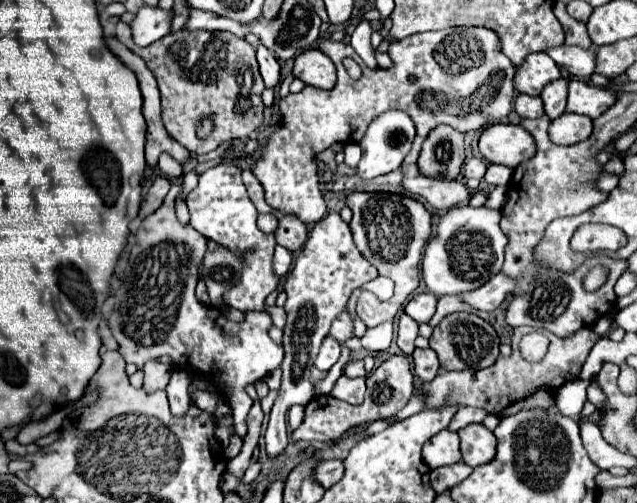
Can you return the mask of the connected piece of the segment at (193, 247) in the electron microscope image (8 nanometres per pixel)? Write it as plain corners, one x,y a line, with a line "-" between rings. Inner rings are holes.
173,184
169,194
165,196
165,202
157,212
147,216
141,222
141,232
135,232
135,240
127,248
129,262
119,262
115,268
115,276
109,284
109,294
103,306
103,316
109,324
109,330
113,338
119,344
119,352
125,362
133,362
139,368
159,356
169,356
177,368
183,370
197,370
203,376
207,376
209,382
223,384
223,394
229,398
233,408
233,424
235,434
239,438
247,436
247,414
253,404
253,400
247,396
245,386
253,384
255,380
265,378
271,370
279,368
283,362
283,346
273,342
267,334
267,324
271,326
271,320
267,318
267,312
247,312
245,322
235,324
227,320
221,310
200,303
195,298
195,286
197,286
197,272
203,262
205,254
205,238
191,226
183,226
175,216
175,198
179,194
179,184

